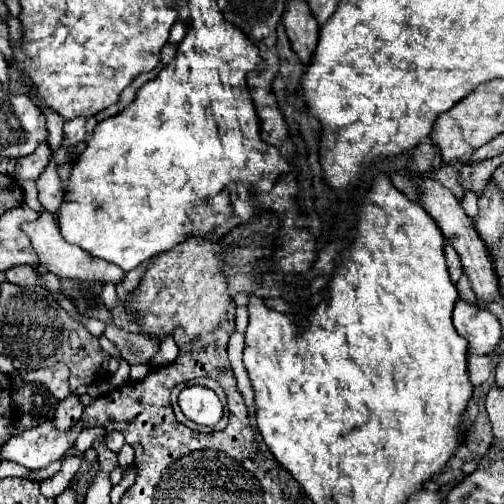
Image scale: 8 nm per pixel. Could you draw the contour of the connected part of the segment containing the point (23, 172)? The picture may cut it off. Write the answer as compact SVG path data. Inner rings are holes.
M48 142L38 144L38 148L32 154L28 154L24 158L18 158L16 178L18 180L36 180L42 174L42 170L48 166L50 156L52 156L52 150L50 150Z

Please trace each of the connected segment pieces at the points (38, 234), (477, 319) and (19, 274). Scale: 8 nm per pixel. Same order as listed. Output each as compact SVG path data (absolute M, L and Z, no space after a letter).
M42 208L38 212L38 218L34 222L26 222L22 224L22 230L26 232L26 236L30 238L30 244L34 248L34 252L38 254L38 260L40 264L56 274L58 278L64 278L64 280L78 280L78 282L88 282L88 284L106 284L106 282L112 282L112 284L118 284L122 278L124 278L124 270L110 264L110 262L104 262L104 260L96 260L92 256L88 256L88 252L84 252L82 248L78 246L72 246L68 244L62 236L60 236L60 228L56 224L56 218L46 210Z
M458 298L458 302L454 304L452 320L454 320L454 328L458 330L458 334L470 342L468 346L470 354L488 356L496 350L502 338L502 330L500 330L498 318L494 318L488 310L482 310Z
M16 266L6 270L6 280L18 286L32 286L38 284L38 274L34 272L32 266Z

